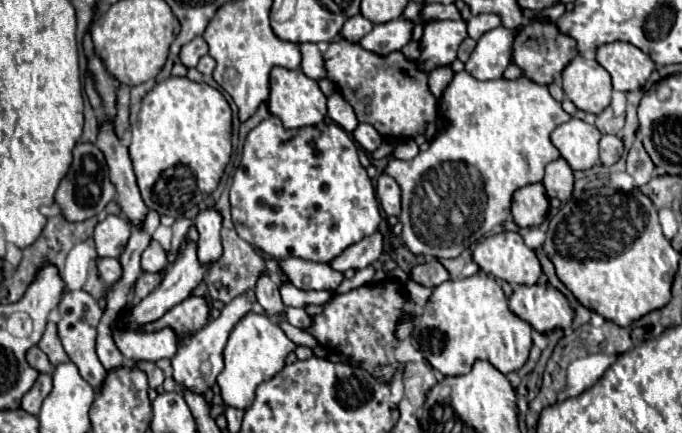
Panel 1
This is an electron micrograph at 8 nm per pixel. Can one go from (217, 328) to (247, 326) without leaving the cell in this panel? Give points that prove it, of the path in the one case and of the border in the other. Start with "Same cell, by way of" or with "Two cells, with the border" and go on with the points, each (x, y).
Two cells, with the border (217, 383), (218, 375), (224, 368), (223, 352), (232, 329), (248, 311), (255, 308)

